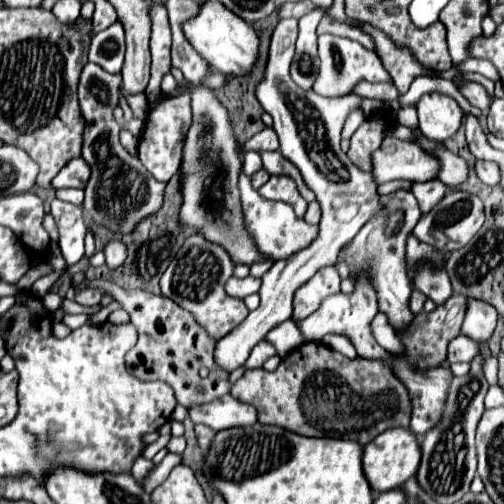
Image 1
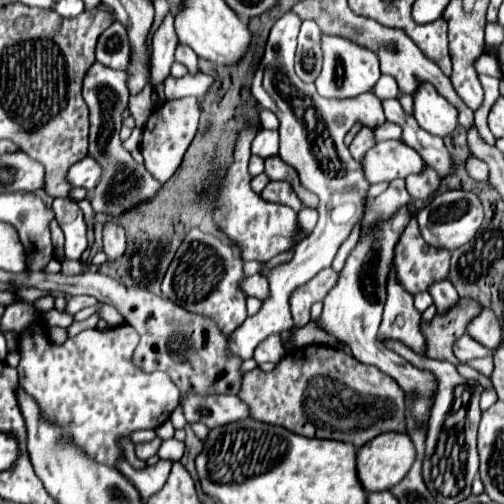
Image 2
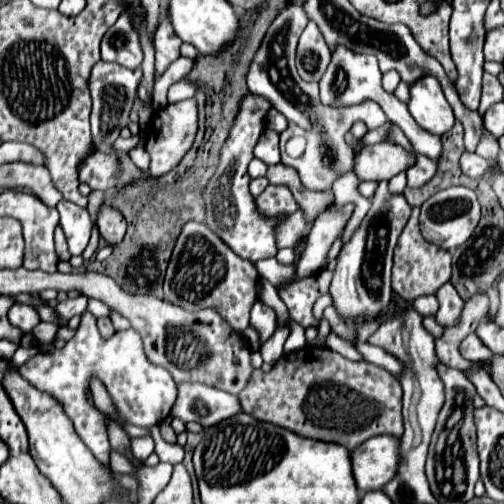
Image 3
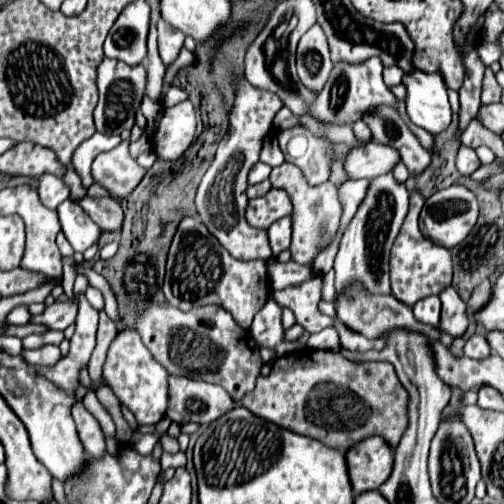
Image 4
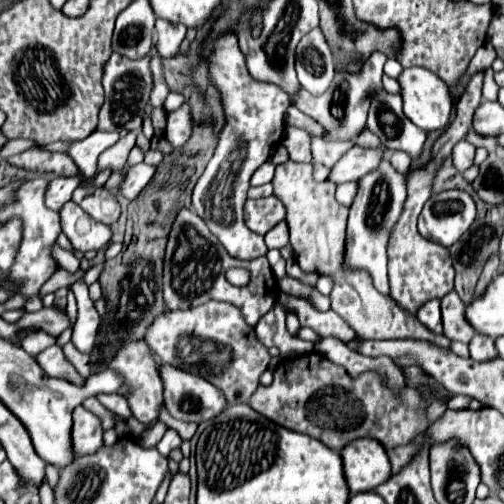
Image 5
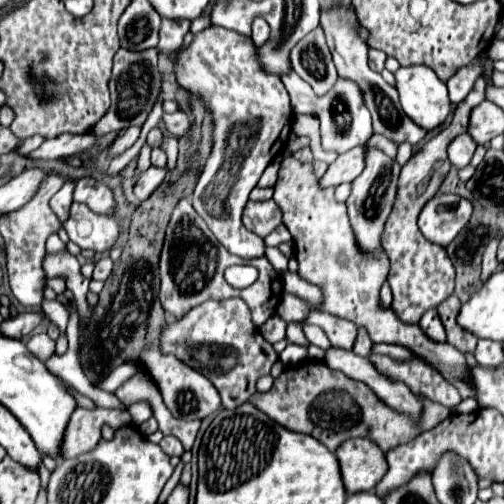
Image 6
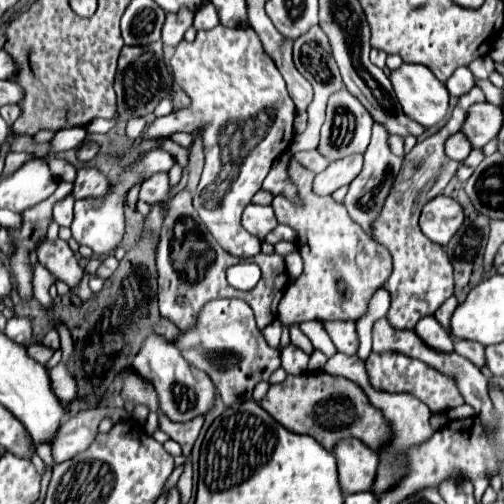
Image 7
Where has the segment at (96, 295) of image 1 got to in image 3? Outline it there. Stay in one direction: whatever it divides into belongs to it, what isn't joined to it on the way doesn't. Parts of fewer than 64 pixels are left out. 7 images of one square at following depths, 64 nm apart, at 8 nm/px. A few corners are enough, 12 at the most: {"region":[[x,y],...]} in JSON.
{"region":[[86,296],[64,298],[56,310],[64,320],[88,308]]}

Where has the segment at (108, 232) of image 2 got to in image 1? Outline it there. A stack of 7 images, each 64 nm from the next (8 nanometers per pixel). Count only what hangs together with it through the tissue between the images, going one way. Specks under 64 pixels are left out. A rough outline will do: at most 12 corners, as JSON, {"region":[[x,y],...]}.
{"region":[[110,240],[104,248],[106,266],[118,270],[126,262],[126,246]]}

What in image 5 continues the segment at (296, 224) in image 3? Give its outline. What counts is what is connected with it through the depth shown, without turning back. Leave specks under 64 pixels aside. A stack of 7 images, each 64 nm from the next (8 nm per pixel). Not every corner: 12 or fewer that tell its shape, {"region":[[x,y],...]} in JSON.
{"region":[[282,220],[264,238],[276,250],[288,244],[288,224]]}

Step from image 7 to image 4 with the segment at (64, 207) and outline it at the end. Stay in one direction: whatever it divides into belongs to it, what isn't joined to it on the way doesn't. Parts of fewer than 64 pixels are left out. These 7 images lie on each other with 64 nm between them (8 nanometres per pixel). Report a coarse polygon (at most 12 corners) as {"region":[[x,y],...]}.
{"region":[[54,174],[34,176],[38,196],[56,210],[68,188]]}

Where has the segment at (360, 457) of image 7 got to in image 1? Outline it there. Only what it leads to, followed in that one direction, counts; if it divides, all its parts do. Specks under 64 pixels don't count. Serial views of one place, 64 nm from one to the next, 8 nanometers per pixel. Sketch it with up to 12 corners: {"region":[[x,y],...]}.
{"region":[[408,428],[364,446],[364,474],[376,494],[416,476],[420,442]]}

